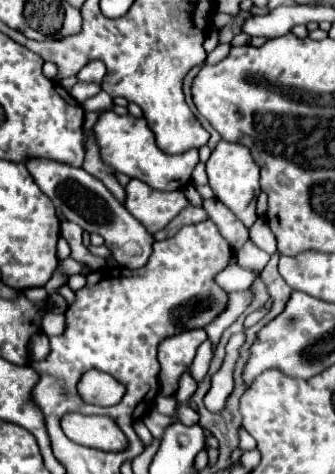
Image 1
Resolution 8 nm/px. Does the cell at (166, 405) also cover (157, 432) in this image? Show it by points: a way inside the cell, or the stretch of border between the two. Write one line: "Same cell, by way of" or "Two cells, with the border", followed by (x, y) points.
Two cells, with the border (151, 410), (153, 410), (154, 412), (159, 412), (160, 414), (166, 416), (174, 417), (175, 415)

